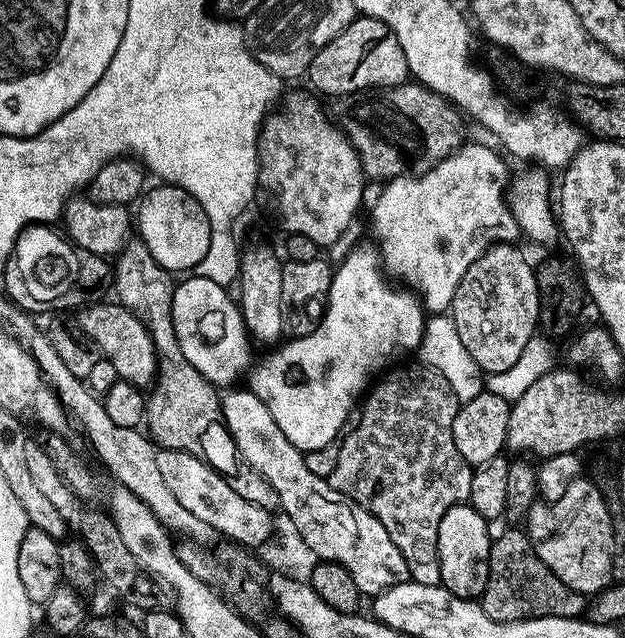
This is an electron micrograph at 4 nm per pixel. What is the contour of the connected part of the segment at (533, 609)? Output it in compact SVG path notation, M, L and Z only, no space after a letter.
M507 528L489 543L489 571L487 584L481 593L479 604L487 616L496 622L522 622L532 618L559 616L560 618L579 618L587 606L584 594L578 594L533 551L528 533L521 528Z

